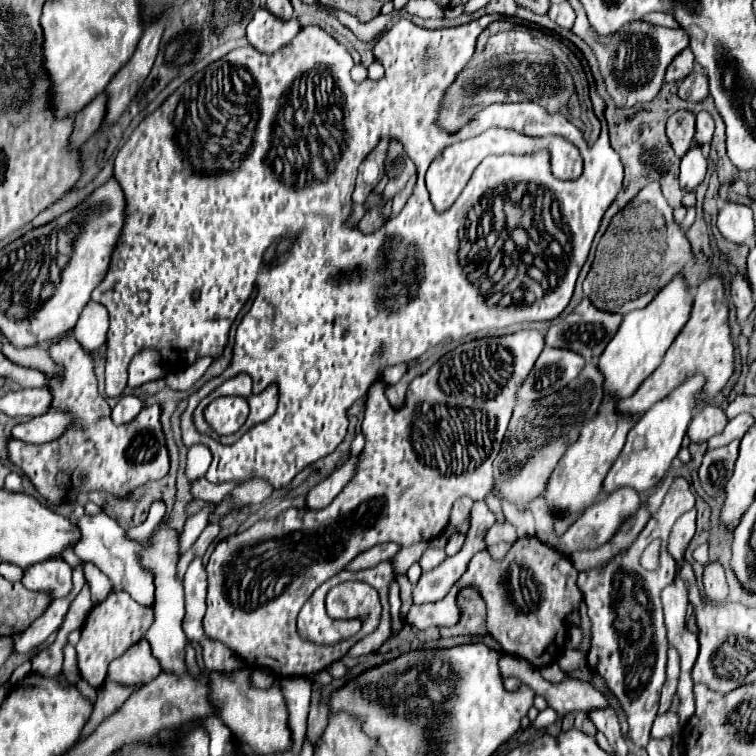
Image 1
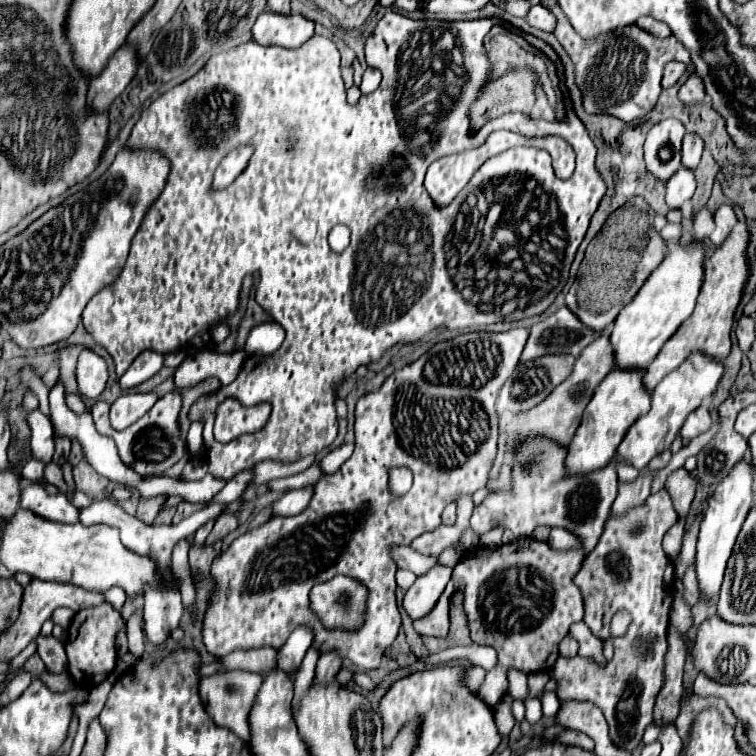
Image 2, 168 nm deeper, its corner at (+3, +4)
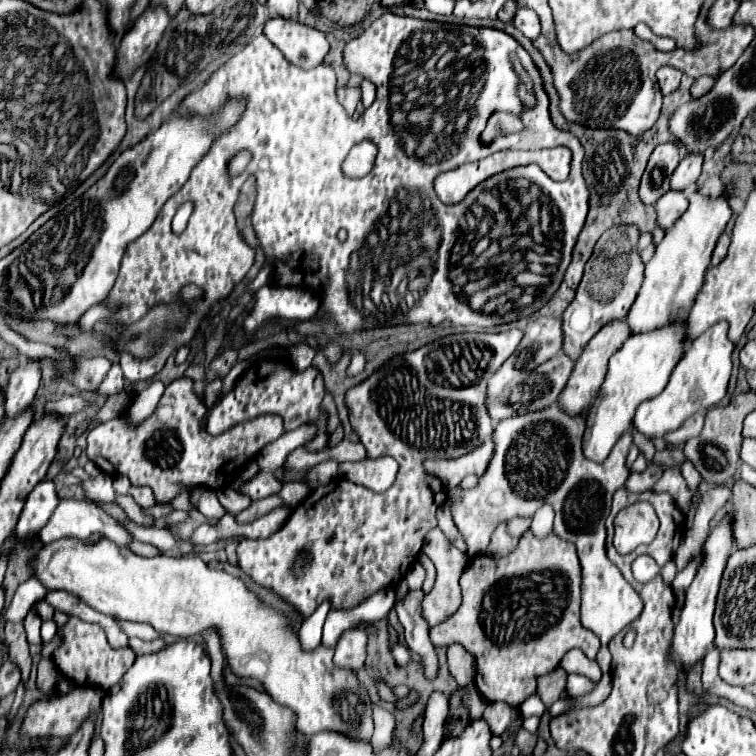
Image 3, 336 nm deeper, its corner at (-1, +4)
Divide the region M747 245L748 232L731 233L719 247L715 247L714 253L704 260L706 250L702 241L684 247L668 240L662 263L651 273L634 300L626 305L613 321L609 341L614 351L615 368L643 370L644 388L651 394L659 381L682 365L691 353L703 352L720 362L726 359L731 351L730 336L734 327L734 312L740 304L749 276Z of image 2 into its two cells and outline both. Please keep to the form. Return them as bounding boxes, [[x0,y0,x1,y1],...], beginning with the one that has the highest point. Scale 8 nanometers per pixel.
[[643,232,749,392],[609,241,705,371]]

